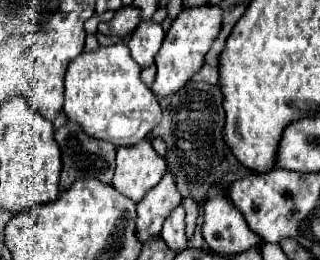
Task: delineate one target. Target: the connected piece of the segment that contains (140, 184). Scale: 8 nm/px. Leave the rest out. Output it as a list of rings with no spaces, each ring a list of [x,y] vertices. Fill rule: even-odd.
[[[148,139],[138,147],[118,147],[112,187],[134,203],[140,203],[140,199],[158,185],[164,171],[166,161],[152,149]]]

